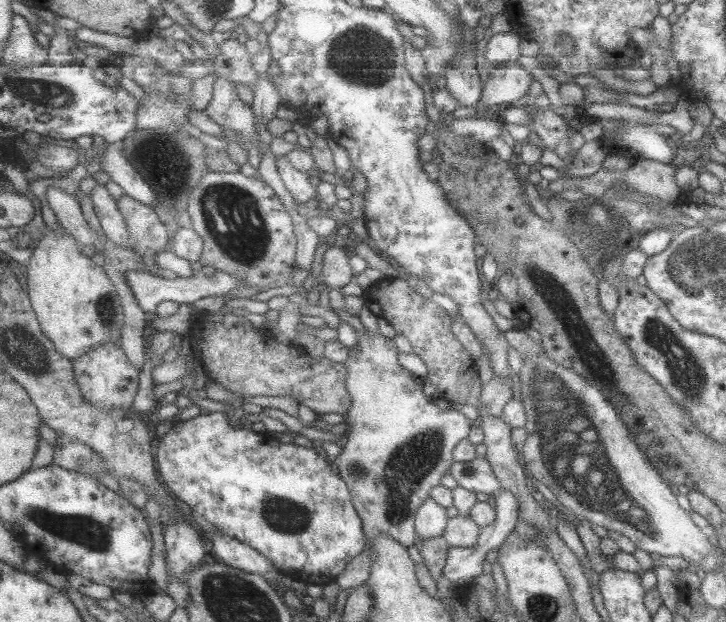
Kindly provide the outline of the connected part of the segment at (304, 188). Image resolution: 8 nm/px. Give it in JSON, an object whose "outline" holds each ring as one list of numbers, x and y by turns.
{"outline":[[287,155,279,157,278,165,286,187,298,198,298,202,302,202,303,205,314,200,314,198,320,199,319,188,314,186,309,178,311,174,295,168,289,162]]}

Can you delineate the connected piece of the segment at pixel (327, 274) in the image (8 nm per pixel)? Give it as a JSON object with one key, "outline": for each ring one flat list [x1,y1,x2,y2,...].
{"outline":[[332,245,326,252,323,262,324,282,335,289,344,288,356,276,350,266,346,247]]}

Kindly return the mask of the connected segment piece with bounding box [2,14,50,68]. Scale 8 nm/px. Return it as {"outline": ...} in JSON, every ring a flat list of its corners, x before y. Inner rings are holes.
{"outline":[[22,14,15,17,15,30,11,35,11,45,7,47,2,62,11,68,32,68,48,63,50,50,46,50,32,30,32,24]]}

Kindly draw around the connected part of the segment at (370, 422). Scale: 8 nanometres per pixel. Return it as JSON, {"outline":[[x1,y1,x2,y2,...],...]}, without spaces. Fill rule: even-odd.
{"outline":[[357,333,357,344,349,349,348,359,348,390,352,398,352,406,346,415,348,430,345,434,344,449,334,464,340,467,340,474,354,496,355,510,359,512,364,522,364,535,368,538,367,550,357,556,346,573,342,574,337,583,342,590,364,588,371,576,370,550,376,536,386,536,395,539,403,546,415,544,415,517,420,506,428,498,430,491,438,486,442,476,450,471,455,461,453,448,462,438,468,436,471,424,462,412,440,409,432,398,426,397,422,391,423,383,416,384,414,376,398,364,398,348,393,339,380,333]]}

